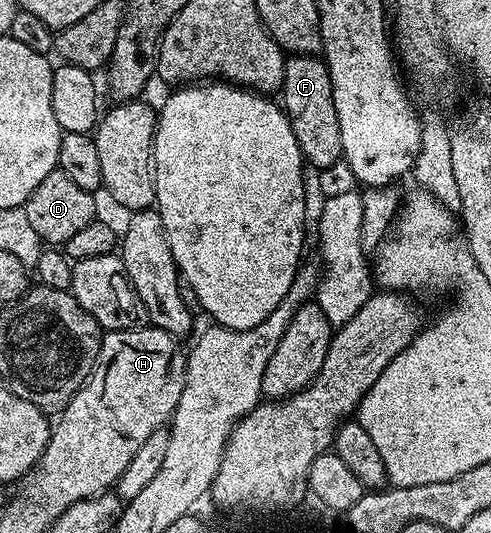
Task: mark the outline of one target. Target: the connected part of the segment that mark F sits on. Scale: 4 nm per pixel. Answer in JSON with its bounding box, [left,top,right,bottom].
[279,55,343,169]

